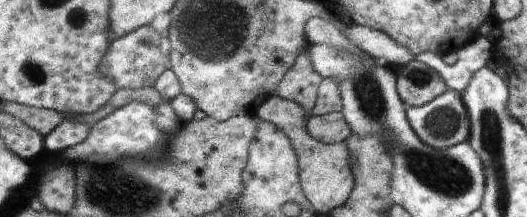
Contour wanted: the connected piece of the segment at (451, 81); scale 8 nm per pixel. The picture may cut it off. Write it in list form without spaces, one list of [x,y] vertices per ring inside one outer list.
[[[480,35],[471,45],[464,45],[462,50],[456,52],[457,59],[448,62],[444,56],[435,52],[423,52],[417,54],[415,59],[421,63],[427,63],[439,75],[446,86],[462,94],[468,86],[473,74],[490,59],[492,44],[485,36]]]

